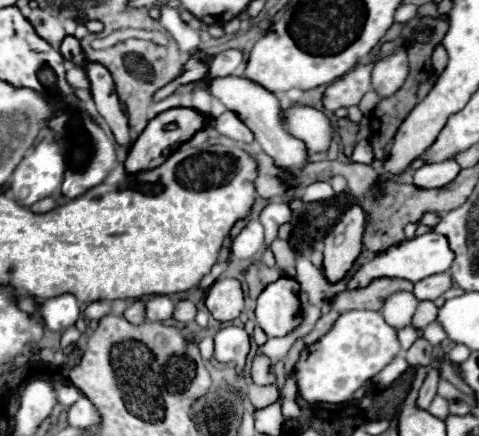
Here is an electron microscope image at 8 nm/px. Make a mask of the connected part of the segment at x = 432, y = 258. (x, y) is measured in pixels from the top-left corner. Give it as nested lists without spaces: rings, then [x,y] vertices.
[[[430,230],[430,232],[422,234],[422,236],[404,238],[402,242],[390,246],[388,250],[368,256],[368,260],[366,260],[366,262],[352,274],[352,278],[348,280],[346,290],[366,288],[368,284],[372,284],[372,282],[378,280],[378,278],[404,278],[404,280],[416,282],[416,280],[428,278],[428,276],[432,276],[432,274],[446,272],[450,266],[452,266],[452,250],[448,248],[448,240],[446,240],[442,234]]]

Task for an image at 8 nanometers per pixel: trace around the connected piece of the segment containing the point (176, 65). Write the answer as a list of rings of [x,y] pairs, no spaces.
[[[88,34],[84,40],[80,40],[80,46],[82,46],[88,62],[100,62],[112,74],[116,94],[118,94],[120,102],[126,106],[126,110],[128,110],[132,134],[140,136],[142,130],[148,124],[146,110],[148,110],[148,106],[150,106],[150,102],[154,98],[154,92],[158,92],[162,86],[166,86],[170,80],[174,80],[180,74],[180,68],[184,64],[184,56],[178,50],[178,44],[172,40],[172,36],[168,36],[168,42],[170,42],[168,48],[156,46],[156,44],[146,42],[146,40],[130,40],[130,42],[116,44],[110,50],[92,50],[90,40],[94,40],[98,36],[100,34]]]

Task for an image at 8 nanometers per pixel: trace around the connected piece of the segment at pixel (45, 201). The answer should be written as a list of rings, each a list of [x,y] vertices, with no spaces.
[[[46,196],[46,198],[42,198],[42,200],[38,200],[38,202],[34,202],[34,204],[30,206],[30,210],[36,212],[36,214],[48,212],[48,210],[52,210],[52,208],[56,208],[56,200],[54,200],[52,196]]]

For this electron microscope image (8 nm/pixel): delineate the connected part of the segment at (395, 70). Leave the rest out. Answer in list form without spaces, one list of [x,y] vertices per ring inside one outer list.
[[[398,48],[394,54],[384,56],[376,62],[372,70],[372,88],[378,92],[380,98],[392,96],[408,76],[408,60],[406,48]]]

